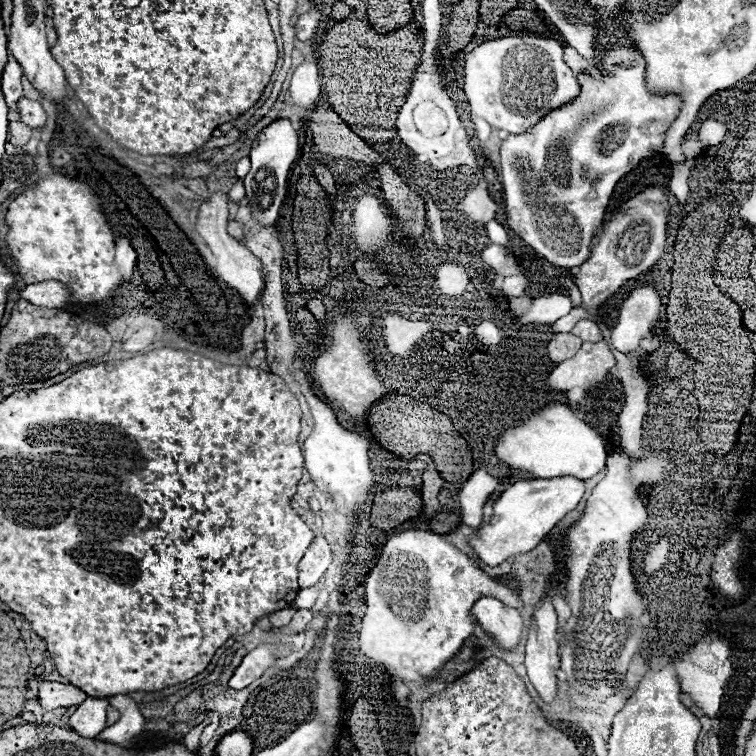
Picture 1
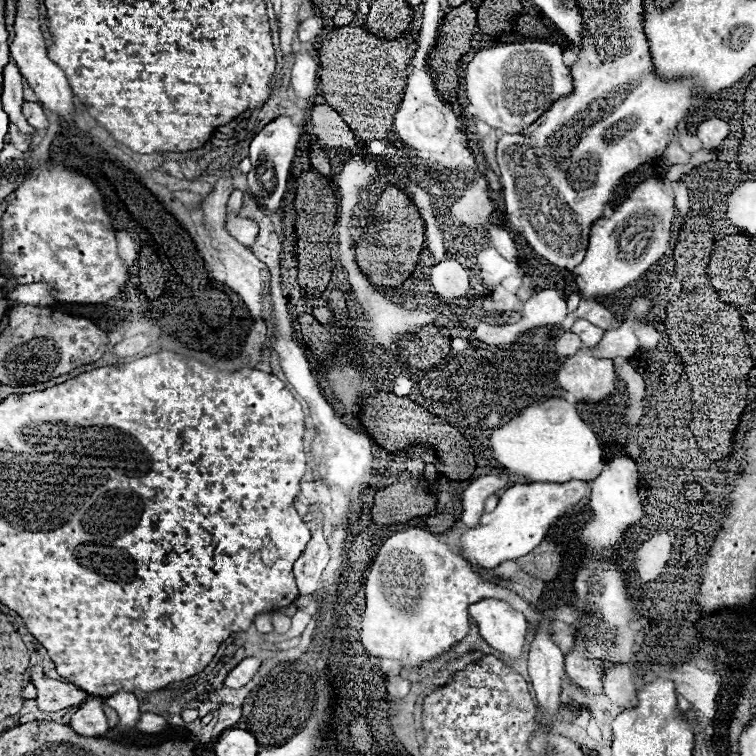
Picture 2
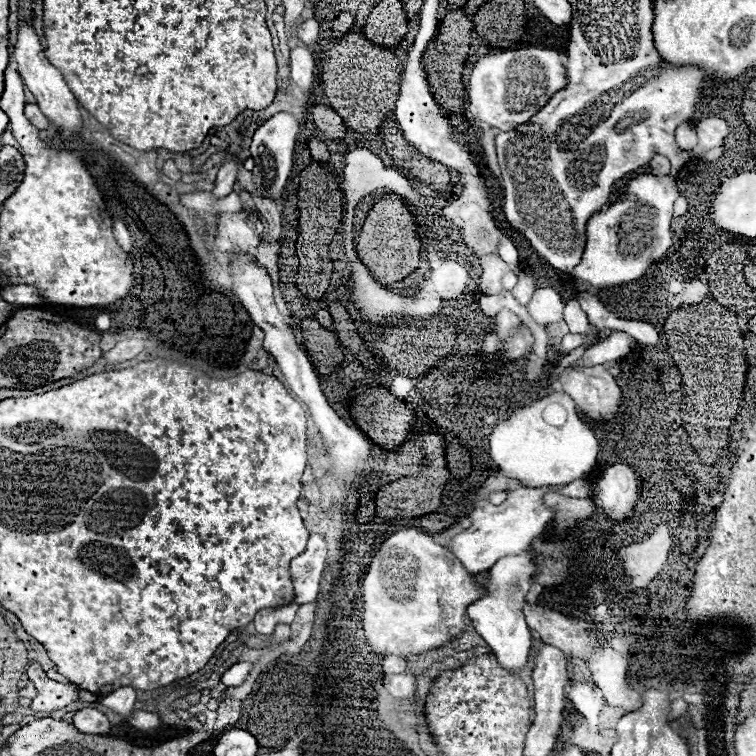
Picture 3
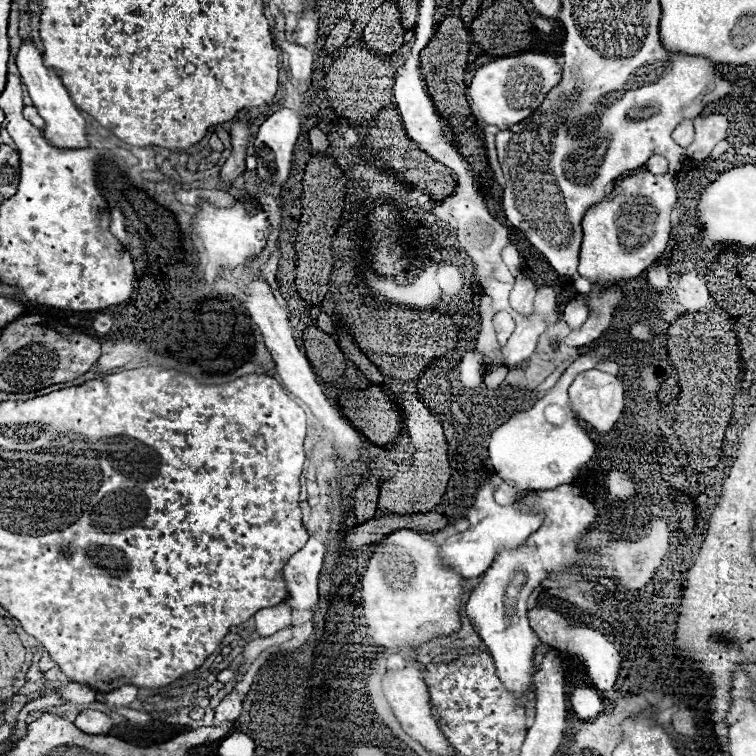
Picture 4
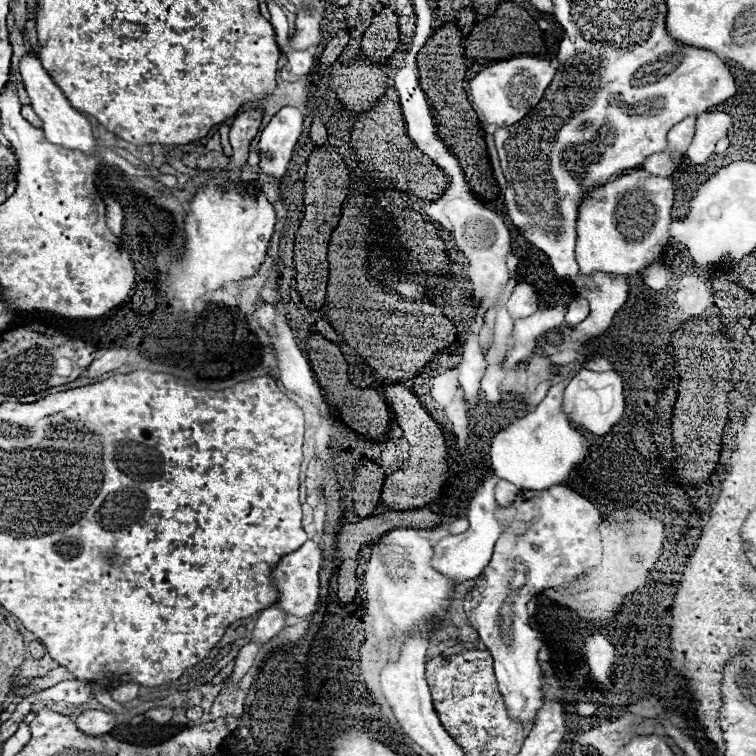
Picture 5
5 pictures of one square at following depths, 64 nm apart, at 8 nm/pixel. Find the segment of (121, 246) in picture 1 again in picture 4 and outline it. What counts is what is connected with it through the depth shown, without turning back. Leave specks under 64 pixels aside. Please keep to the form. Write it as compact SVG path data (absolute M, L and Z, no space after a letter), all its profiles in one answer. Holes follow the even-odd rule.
M112 210L110 232L112 232L112 234L114 234L122 244L126 244L128 234L126 234L126 230L124 230L124 216L122 216L122 212L120 212L120 210Z

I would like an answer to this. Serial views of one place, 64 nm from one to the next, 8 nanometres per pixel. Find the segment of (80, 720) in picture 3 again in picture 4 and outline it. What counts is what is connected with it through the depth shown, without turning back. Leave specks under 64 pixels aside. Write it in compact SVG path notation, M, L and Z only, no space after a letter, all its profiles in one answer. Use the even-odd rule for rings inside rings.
M82 710L74 724L86 732L86 734L108 734L108 730L112 728L112 720L110 716L106 716L104 712L100 710Z

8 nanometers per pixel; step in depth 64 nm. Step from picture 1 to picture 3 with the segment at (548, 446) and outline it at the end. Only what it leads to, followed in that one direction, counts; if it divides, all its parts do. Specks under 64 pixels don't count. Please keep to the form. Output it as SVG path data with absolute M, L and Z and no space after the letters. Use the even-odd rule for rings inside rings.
M556 390L550 396L516 410L490 434L490 456L500 472L520 480L524 486L564 486L578 478L588 478L596 470L598 440L578 418L574 400Z

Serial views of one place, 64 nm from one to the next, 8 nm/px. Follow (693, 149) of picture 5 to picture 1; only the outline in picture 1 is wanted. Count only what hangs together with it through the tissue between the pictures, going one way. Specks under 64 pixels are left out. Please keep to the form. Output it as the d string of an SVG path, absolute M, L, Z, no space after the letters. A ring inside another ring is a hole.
M704 120L700 124L700 130L698 130L698 140L704 142L708 148L714 148L716 144L720 144L724 140L724 134L726 134L726 126L718 120Z

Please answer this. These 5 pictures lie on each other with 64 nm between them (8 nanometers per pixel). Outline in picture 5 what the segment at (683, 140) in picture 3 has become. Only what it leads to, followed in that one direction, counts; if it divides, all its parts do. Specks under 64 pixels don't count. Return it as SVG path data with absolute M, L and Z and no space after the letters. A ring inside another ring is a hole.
M688 116L680 124L676 124L668 132L668 144L670 144L670 148L678 150L678 152L686 152L686 148L692 142L692 136L694 136L694 126L696 126L696 116Z

